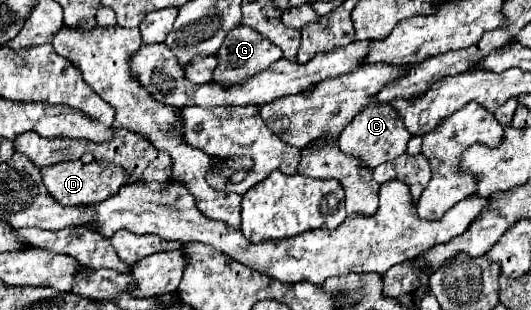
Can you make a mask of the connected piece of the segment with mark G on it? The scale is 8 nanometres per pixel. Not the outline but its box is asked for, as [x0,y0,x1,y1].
[214,26,282,84]

